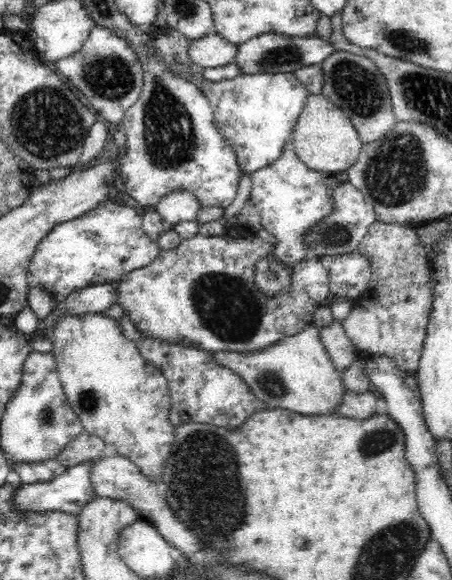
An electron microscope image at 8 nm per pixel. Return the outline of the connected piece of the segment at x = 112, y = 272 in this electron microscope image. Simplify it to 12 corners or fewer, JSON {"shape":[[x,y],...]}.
{"shape":[[135,208],[54,226],[28,271],[62,302],[159,251]]}

